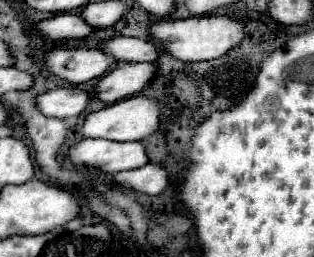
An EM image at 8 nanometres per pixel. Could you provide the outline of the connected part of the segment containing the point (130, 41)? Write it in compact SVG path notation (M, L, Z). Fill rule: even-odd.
M112 38L102 44L102 50L114 56L118 62L156 62L158 58L144 56L160 56L160 50L150 38Z

